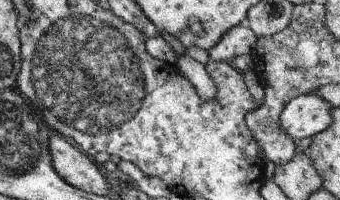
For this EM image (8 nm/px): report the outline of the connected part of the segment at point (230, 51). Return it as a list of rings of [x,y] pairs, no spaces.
[[[244,22],[233,26],[210,50],[210,60],[230,62],[241,54],[251,54],[256,46],[256,33]]]

